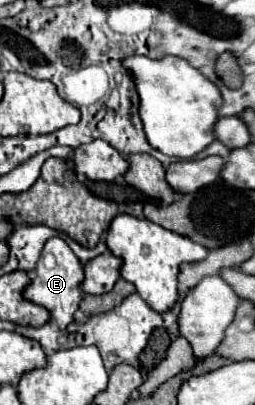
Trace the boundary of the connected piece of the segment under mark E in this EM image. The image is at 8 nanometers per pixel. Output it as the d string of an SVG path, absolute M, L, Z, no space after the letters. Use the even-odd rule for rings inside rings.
M52 237L44 245L40 259L36 263L36 277L30 281L30 285L24 289L24 297L36 305L42 305L54 315L54 321L60 329L66 329L74 321L74 313L78 311L78 305L82 301L82 289L80 283L84 281L84 269L78 261L78 257L72 253L72 249L66 245L64 239Z

